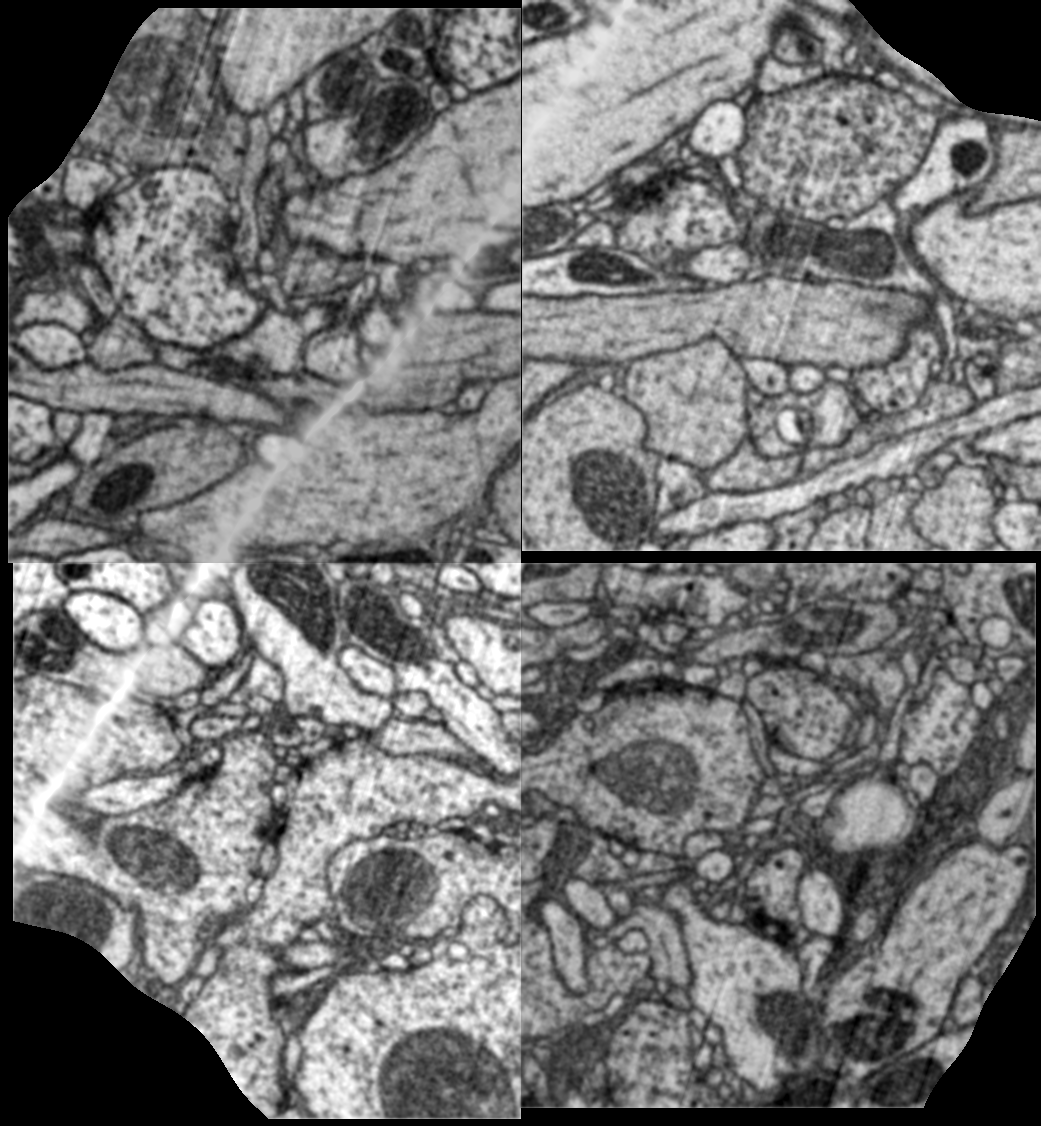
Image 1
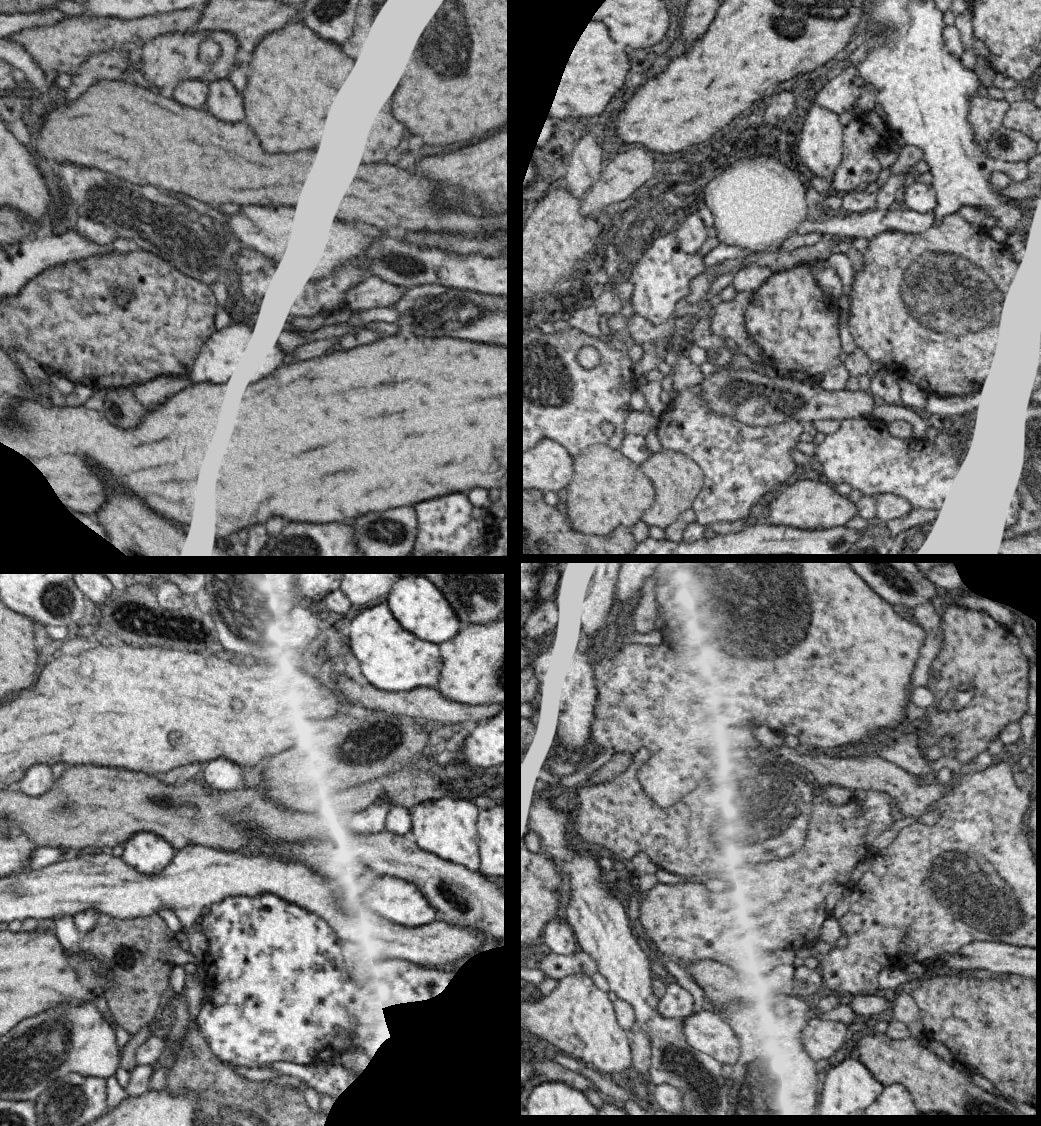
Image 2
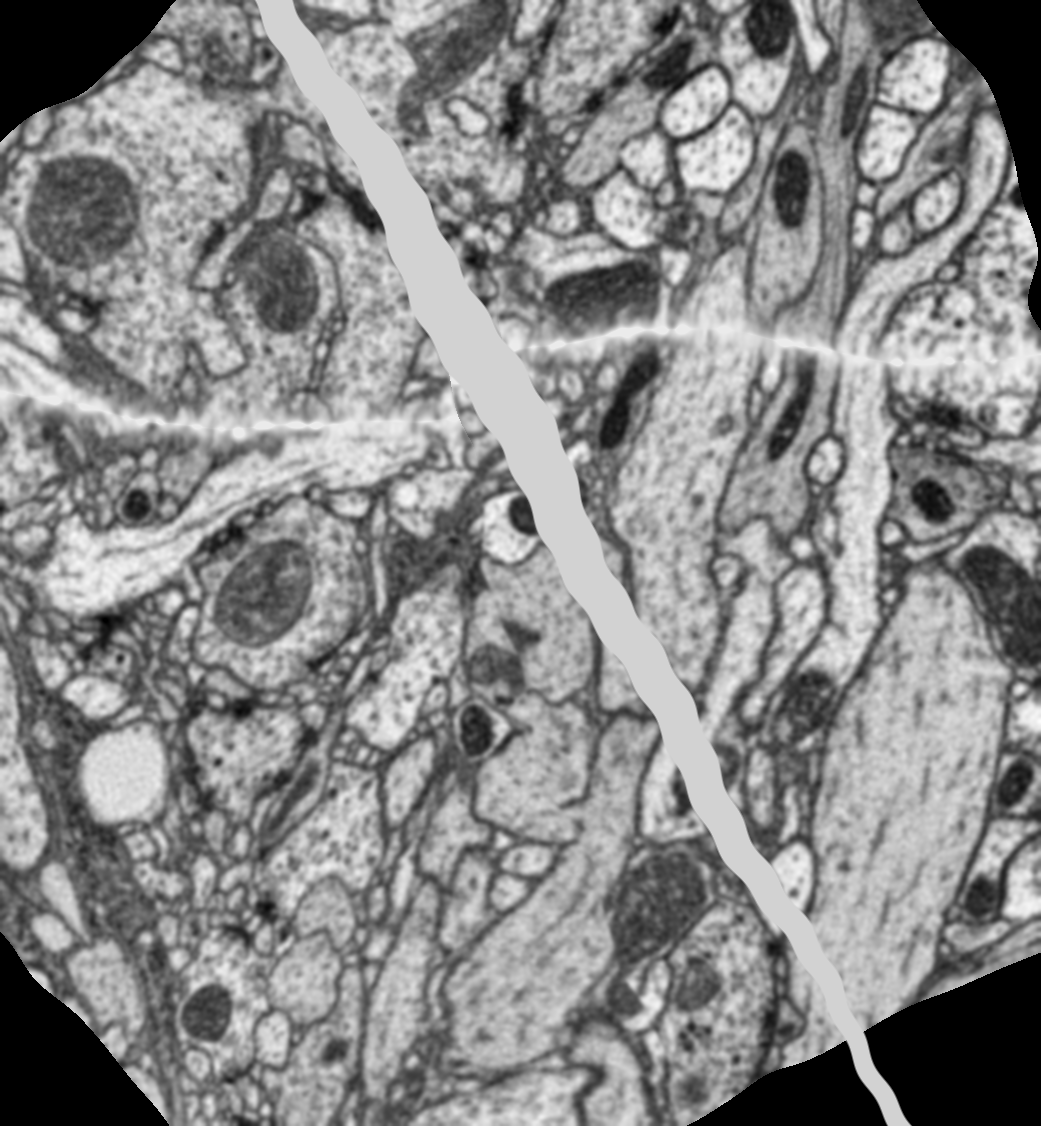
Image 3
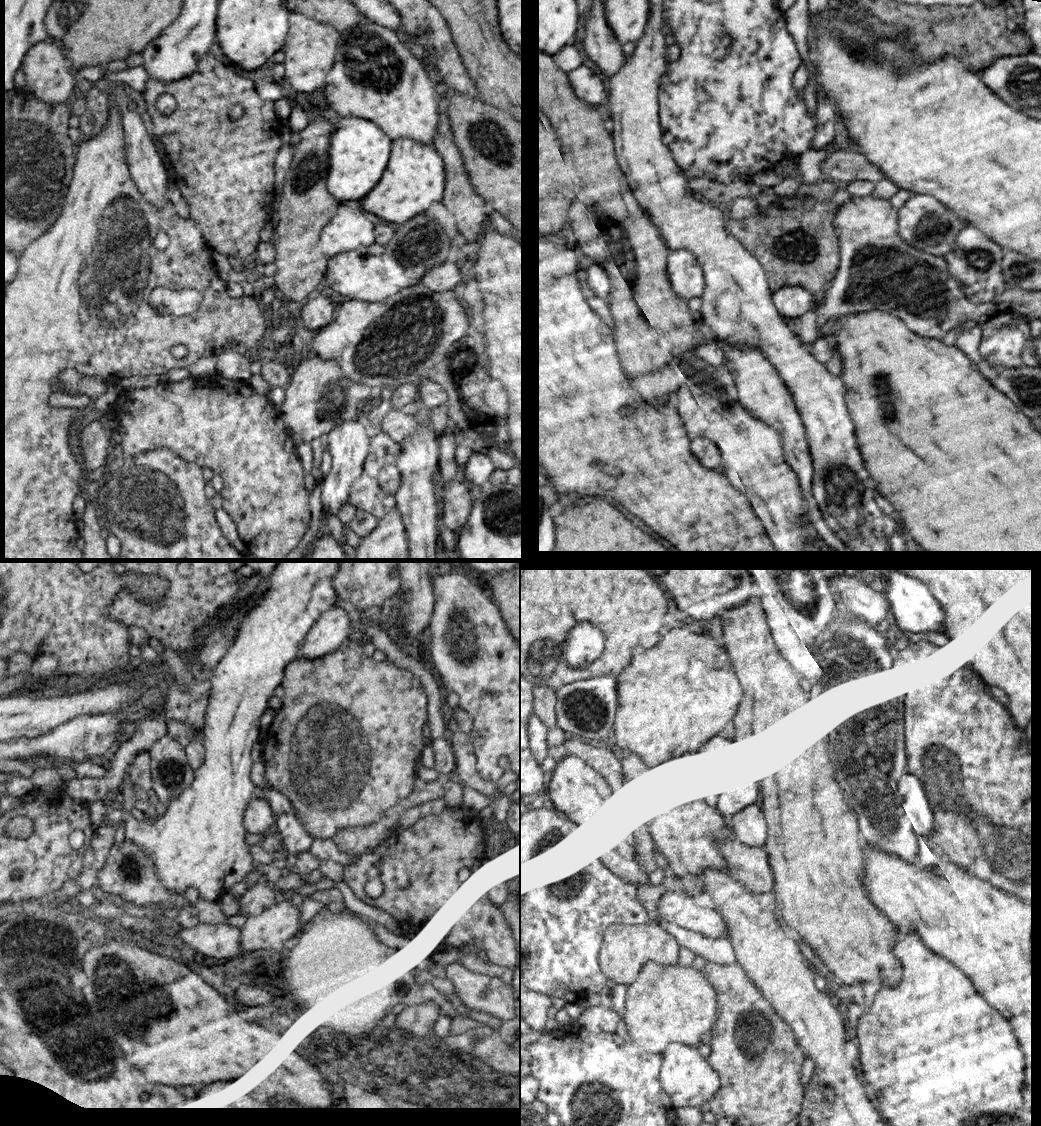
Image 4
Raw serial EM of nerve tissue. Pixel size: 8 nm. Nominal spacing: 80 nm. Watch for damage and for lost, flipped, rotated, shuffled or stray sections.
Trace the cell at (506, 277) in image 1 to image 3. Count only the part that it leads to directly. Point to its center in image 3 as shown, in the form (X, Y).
(850, 510)

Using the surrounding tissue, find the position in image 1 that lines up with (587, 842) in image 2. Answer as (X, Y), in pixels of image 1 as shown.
(525, 830)

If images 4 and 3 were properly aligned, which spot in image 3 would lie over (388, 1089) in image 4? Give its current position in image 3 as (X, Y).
(77, 883)

